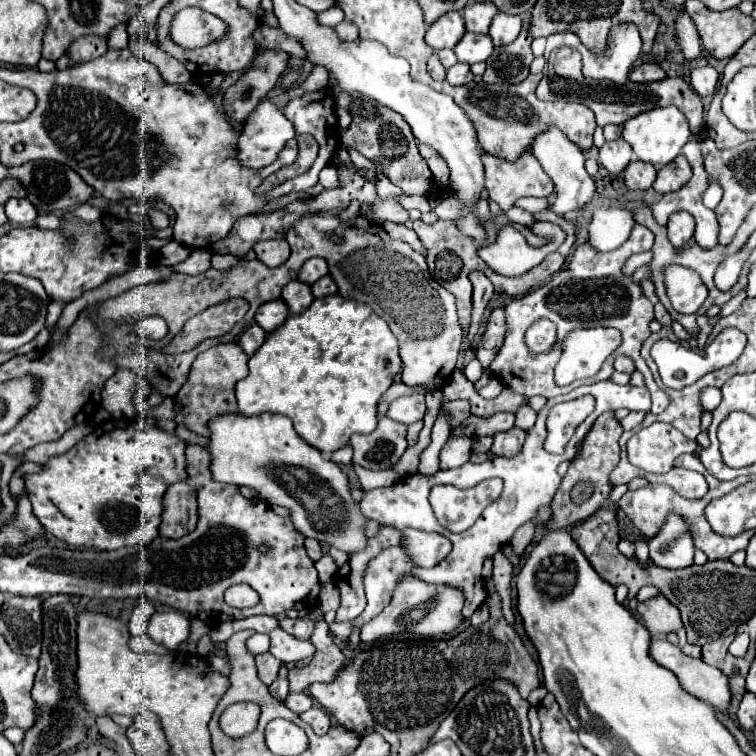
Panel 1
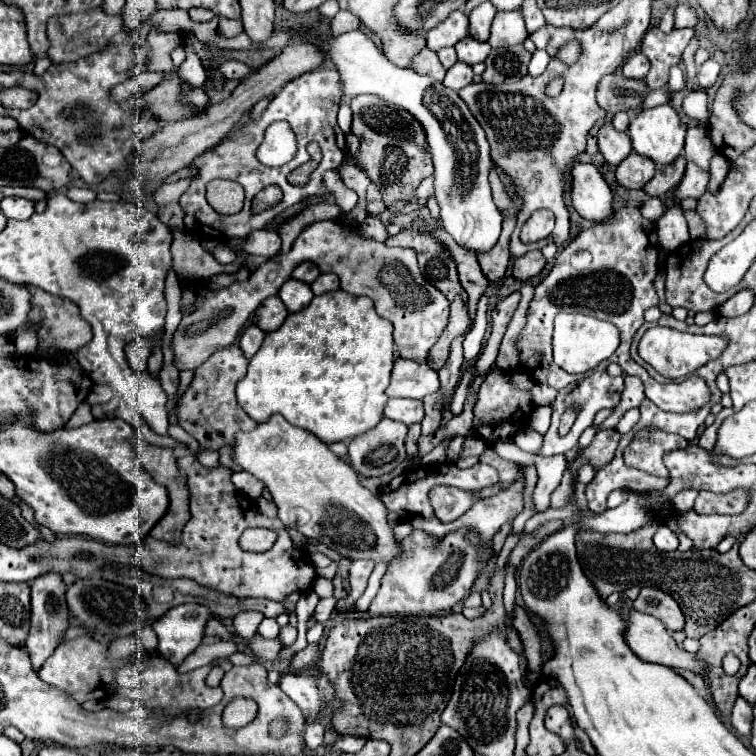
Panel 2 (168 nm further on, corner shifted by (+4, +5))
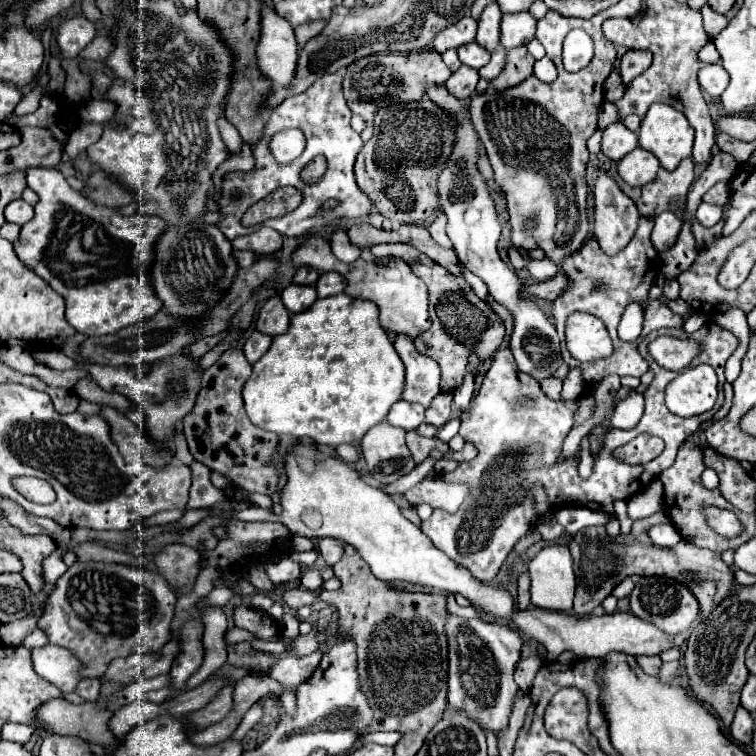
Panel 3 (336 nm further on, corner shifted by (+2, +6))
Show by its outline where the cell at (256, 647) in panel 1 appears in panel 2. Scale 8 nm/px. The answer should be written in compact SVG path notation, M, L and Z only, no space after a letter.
M265 618L265 620L259 624L257 634L261 634L263 638L277 638L277 634L279 634L279 624L275 622L275 618Z

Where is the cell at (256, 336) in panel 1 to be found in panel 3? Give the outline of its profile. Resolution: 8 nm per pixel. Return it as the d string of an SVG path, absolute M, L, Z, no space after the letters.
M253 331L253 333L247 337L247 341L243 343L243 353L245 353L247 361L249 361L251 365L255 365L255 363L261 359L261 355L269 349L271 341L273 341L273 337Z

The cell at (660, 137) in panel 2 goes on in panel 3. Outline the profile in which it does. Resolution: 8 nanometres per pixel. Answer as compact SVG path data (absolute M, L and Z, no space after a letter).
M653 103L645 115L645 119L641 121L641 129L639 129L639 145L647 151L651 151L659 161L661 161L661 167L673 171L679 161L691 157L691 149L693 149L693 137L695 137L695 131L691 129L687 117L673 109L671 105L665 105L665 103Z

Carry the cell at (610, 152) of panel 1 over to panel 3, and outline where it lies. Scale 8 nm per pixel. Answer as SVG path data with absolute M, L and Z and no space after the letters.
M617 121L617 123L611 123L603 131L603 143L601 145L603 145L603 153L609 159L619 161L623 155L631 153L639 143L637 143L637 133L633 133L621 121Z

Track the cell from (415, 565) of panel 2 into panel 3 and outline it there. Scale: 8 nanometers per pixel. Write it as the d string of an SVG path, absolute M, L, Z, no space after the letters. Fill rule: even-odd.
M705 323L699 331L687 335L683 328L669 328L653 331L639 343L639 353L649 361L649 367L655 371L655 379L651 381L649 389L645 391L645 411L639 423L631 429L609 429L607 437L603 439L603 449L599 453L593 453L593 471L587 479L579 477L575 457L563 457L561 447L563 441L573 427L573 415L577 409L577 399L571 401L551 401L547 395L541 391L539 383L535 383L531 377L521 373L513 361L513 353L509 349L501 349L495 353L493 363L483 379L481 389L473 397L471 409L461 415L461 429L459 435L463 441L475 445L477 457L471 461L459 463L459 467L451 473L445 473L443 479L447 481L461 481L471 485L471 493L467 495L467 501L457 509L457 513L447 513L443 509L435 509L433 515L423 521L421 531L433 541L435 547L439 547L443 553L447 553L455 563L469 567L471 573L483 581L489 583L501 569L503 561L507 555L513 551L517 541L535 527L539 521L539 511L535 507L535 483L541 483L549 505L553 511L559 511L567 505L583 505L583 507L595 507L597 511L603 511L607 515L613 515L613 503L617 499L627 501L643 485L649 485L655 477L659 477L661 471L673 465L677 457L679 445L693 435L703 421L711 419L713 413L721 407L723 403L723 393L719 393L717 405L705 413L705 415L695 415L695 417L677 417L669 415L669 409L665 407L665 385L669 371L655 365L655 359L649 355L647 345L659 335L669 335L677 338L693 339L699 341L699 357L695 357L693 365L707 363L711 365L717 375L719 375L719 391L723 389L725 375L723 367L727 357L737 349L739 339L719 327L717 323ZM529 395L535 399L535 407L531 409L515 409L515 397ZM651 431L651 435L657 435L665 441L665 451L655 457L653 461L641 465L641 467L629 467L625 463L617 463L617 459L611 455L613 449L629 443L635 439L639 433Z

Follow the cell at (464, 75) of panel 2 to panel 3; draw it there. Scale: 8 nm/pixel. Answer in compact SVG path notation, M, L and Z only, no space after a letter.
M467 65L459 67L445 83L447 91L457 99L469 99L475 93L475 85L479 81L479 73Z

